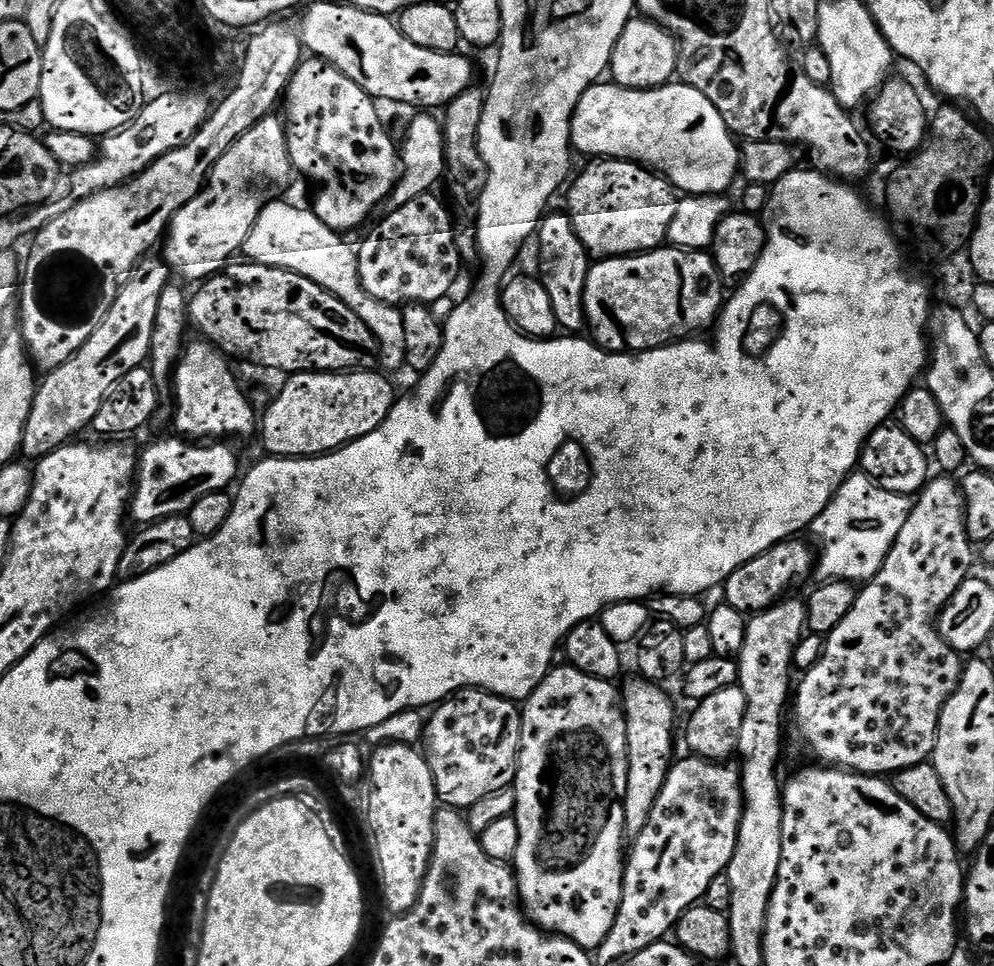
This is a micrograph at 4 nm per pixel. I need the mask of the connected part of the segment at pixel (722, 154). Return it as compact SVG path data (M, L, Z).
M615 82L591 84L582 94L572 119L572 147L588 158L629 160L664 177L677 193L689 196L719 196L727 193L740 172L740 148L737 137L726 126L722 114L694 86L683 82L669 82L661 88L624 88Z

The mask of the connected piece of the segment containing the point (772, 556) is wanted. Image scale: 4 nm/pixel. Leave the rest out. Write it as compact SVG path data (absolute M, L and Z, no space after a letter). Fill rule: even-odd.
M804 538L784 540L770 550L758 554L758 558L750 558L750 562L738 566L738 570L734 570L734 574L730 574L730 578L724 581L722 585L723 599L730 606L734 606L734 610L745 614L761 612L775 604L776 601L785 599L791 593L788 591L799 580L813 575L818 563L818 556L813 545L809 544L804 541Z

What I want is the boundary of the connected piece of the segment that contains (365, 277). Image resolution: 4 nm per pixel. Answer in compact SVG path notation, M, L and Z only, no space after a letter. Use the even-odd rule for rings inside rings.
M436 194L414 198L414 202L406 202L406 206L402 206L401 208L392 208L389 213L389 216L386 217L385 220L382 221L381 224L361 242L361 244L358 244L362 286L366 290L366 294L370 294L372 298L378 298L378 302L386 302L387 304L394 304L397 306L407 306L409 304L423 304L425 306L435 305L435 300L442 299L443 296L455 286L456 279L460 276L460 267L462 267L460 251L456 245L456 226L454 223L454 216L451 216L451 214L448 213L447 206L436 197Z

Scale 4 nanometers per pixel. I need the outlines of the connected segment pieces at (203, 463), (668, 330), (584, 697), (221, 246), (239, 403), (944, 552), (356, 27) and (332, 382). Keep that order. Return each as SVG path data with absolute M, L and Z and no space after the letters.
M184 438L175 439L160 440L139 453L130 501L130 516L137 520L137 525L183 516L191 510L194 502L198 502L198 498L225 491L229 487L227 484L237 479L236 452L224 445L227 443L212 442L207 446L197 446Z
M661 246L635 256L600 258L588 269L584 291L584 318L591 339L606 352L645 352L677 340L695 337L703 328L711 329L724 307L725 277L716 269L707 251L688 252L684 248Z
M565 666L553 667L544 675L542 682L522 704L520 717L520 756L516 759L516 810L518 822L518 854L514 861L516 874L516 890L518 903L525 916L537 928L553 935L565 936L580 948L595 950L610 934L610 926L614 926L614 918L618 918L618 906L622 906L622 890L624 889L624 865L626 863L626 833L624 831L624 795L628 781L628 739L626 738L626 718L622 692L611 680L594 678L590 674L582 674L582 670Z
M276 114L262 118L250 130L246 130L246 134L242 134L242 138L238 138L238 142L234 142L234 146L230 146L230 150L226 150L222 158L218 158L218 162L208 174L203 190L189 204L182 206L182 210L178 210L178 214L168 225L166 239L162 244L162 256L169 269L175 275L177 272L181 276L179 279L184 282L203 282L209 276L224 271L235 257L232 255L243 249L258 220L259 212L268 203L285 195L283 192L291 186L292 176L294 177L294 169L288 153L288 130L285 121Z
M196 338L190 344L183 349L183 356L176 364L174 375L174 428L180 431L177 433L196 442L228 438L224 436L248 436L251 432L253 435L258 428L258 412L249 393L240 389L228 365L229 357L203 338Z
M940 474L937 477L937 480L936 477L929 479L915 497L910 510L910 518L906 522L906 526L902 526L890 554L886 554L886 562L882 562L882 570L878 570L874 579L865 583L857 591L854 606L850 606L850 614L846 614L846 618L842 618L842 622L838 622L838 626L834 626L834 630L828 633L824 642L824 652L818 658L818 662L803 673L804 681L801 684L799 681L795 685L794 716L796 712L796 724L800 727L800 736L804 739L805 746L820 759L817 761L821 765L843 768L850 772L861 772L864 776L888 778L910 766L925 763L934 750L934 742L938 734L938 718L942 714L942 706L950 698L950 694L954 694L965 666L961 653L955 652L940 636L938 621L940 612L950 602L950 598L954 598L958 586L962 586L962 582L969 579L968 567L972 564L972 551L974 551L974 545L968 539L964 493L960 491L959 483L948 474Z
M312 4L303 9L304 17L298 23L298 31L305 49L308 48L313 57L333 64L346 78L351 78L370 94L373 100L383 102L389 100L392 104L409 104L412 110L440 110L458 94L473 87L476 72L472 64L464 56L456 52L439 52L439 47L418 46L418 42L410 42L406 34L402 34L399 23L393 17L374 14L348 4Z
M376 370L298 372L289 375L284 389L271 397L262 412L258 436L264 439L264 448L268 451L265 453L272 458L290 460L327 456L378 430L398 399L387 379L391 380Z

